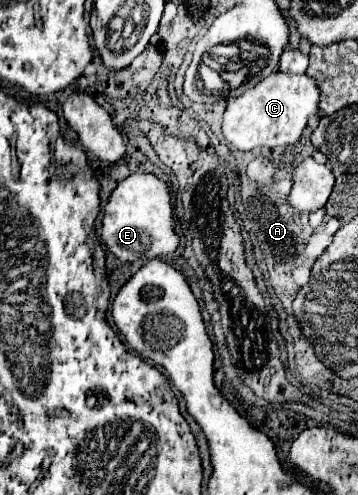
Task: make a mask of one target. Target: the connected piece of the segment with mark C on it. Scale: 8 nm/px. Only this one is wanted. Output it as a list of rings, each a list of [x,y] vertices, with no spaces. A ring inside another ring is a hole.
[[[272,72],[260,80],[254,88],[246,90],[242,96],[228,102],[222,122],[222,132],[226,142],[236,150],[252,148],[276,148],[284,144],[294,144],[300,140],[308,118],[318,114],[320,88],[318,82],[306,74]]]

